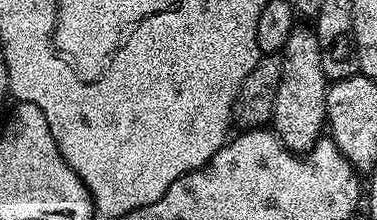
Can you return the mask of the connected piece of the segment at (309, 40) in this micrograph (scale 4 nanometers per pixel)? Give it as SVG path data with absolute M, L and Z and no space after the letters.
M295 26L279 55L281 77L279 90L275 94L275 110L271 128L288 146L290 152L304 154L317 145L327 128L325 111L330 81L325 78L316 31L312 27Z

